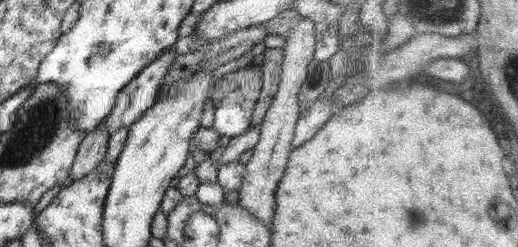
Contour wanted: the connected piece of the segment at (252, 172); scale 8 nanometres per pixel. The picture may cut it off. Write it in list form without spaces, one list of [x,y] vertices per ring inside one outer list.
[[[307,17],[300,18],[296,26],[289,30],[284,47],[284,60],[277,93],[260,123],[260,138],[253,149],[253,155],[246,163],[243,183],[239,187],[239,205],[249,211],[257,221],[269,229],[275,215],[275,191],[287,167],[293,148],[293,138],[299,114],[303,108],[298,93],[307,79],[307,67],[314,59],[316,48],[315,23]]]

